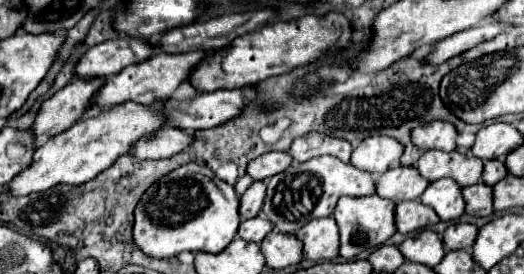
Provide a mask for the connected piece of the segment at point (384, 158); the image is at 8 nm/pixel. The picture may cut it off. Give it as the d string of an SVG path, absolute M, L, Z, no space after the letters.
M390 136L364 138L354 150L350 164L370 174L382 174L394 166L404 152L404 146Z

